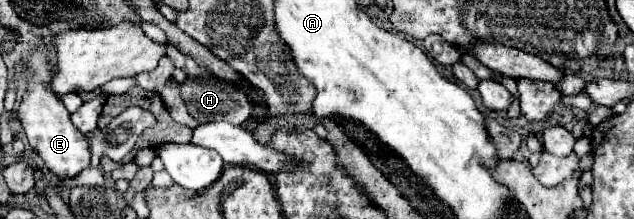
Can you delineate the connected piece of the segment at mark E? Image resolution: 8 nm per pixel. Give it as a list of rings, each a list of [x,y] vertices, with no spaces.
[[[37,39],[37,45],[29,57],[25,75],[27,75],[27,89],[19,103],[17,113],[23,123],[29,145],[45,161],[47,169],[51,173],[55,173],[59,179],[75,177],[79,171],[89,167],[89,147],[87,147],[85,135],[71,123],[69,111],[61,103],[59,95],[53,93],[53,89],[51,89],[51,79],[55,75],[55,69],[51,65],[49,47],[45,45],[45,41]]]

